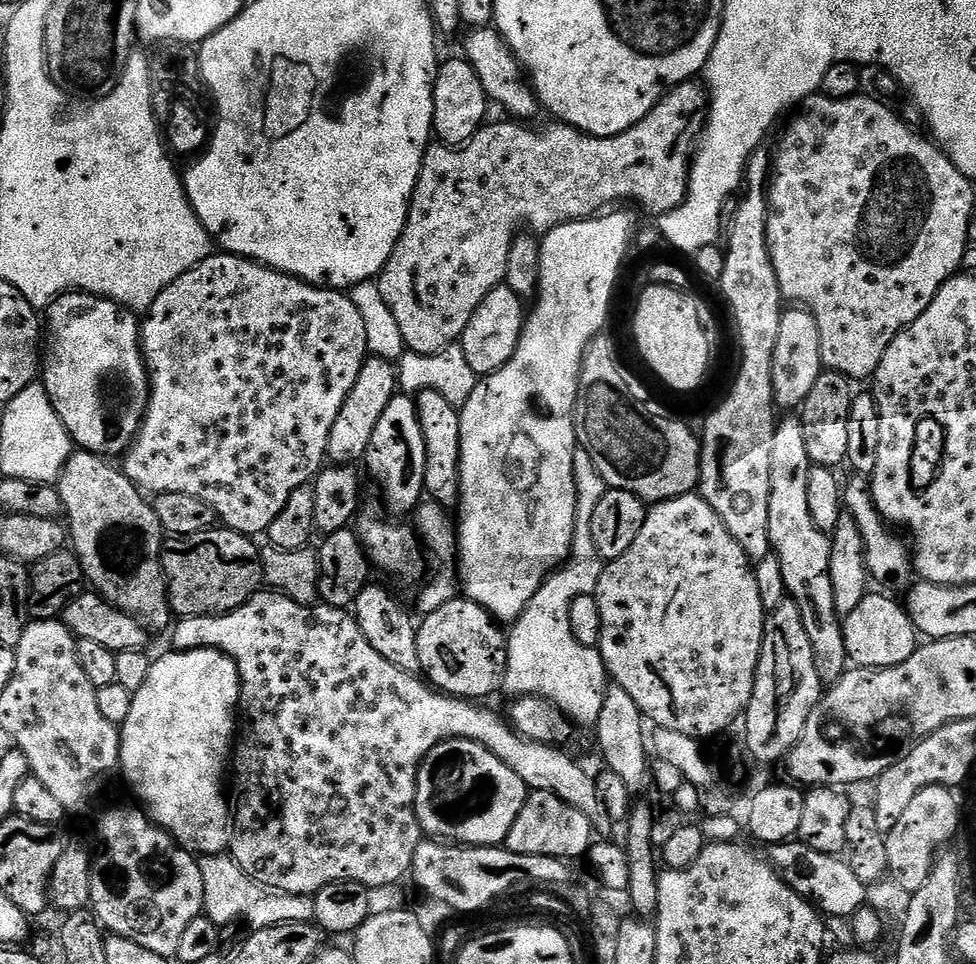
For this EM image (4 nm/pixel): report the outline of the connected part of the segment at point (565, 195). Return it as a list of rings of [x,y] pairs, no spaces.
[[[689,82],[680,84],[676,88],[669,88],[664,97],[654,105],[650,114],[642,118],[630,130],[613,136],[588,136],[577,128],[559,122],[548,122],[545,128],[528,128],[524,122],[508,122],[512,124],[485,123],[472,140],[463,146],[449,146],[439,142],[433,143],[426,150],[422,170],[418,182],[414,186],[412,200],[408,203],[408,217],[406,226],[394,246],[394,254],[386,262],[386,266],[380,272],[378,283],[382,290],[382,298],[386,298],[386,306],[390,306],[390,314],[398,321],[398,330],[402,330],[402,338],[407,351],[422,354],[438,354],[446,350],[450,345],[457,343],[464,335],[466,326],[470,326],[470,318],[474,318],[474,310],[482,306],[482,298],[490,294],[490,290],[501,287],[504,284],[506,274],[506,258],[510,255],[510,246],[516,241],[521,230],[528,229],[536,234],[547,234],[560,224],[573,224],[576,220],[592,220],[595,212],[616,204],[619,200],[636,200],[636,204],[648,216],[659,218],[670,214],[675,208],[681,208],[688,199],[688,176],[692,173],[692,157],[700,142],[700,135],[704,133],[704,125],[708,123],[708,93],[699,83]]]

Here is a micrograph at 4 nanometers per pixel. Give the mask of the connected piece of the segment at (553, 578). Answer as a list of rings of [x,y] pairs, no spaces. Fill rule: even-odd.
[[[578,448],[575,452],[574,476],[578,506],[572,555],[544,581],[544,585],[540,587],[538,594],[534,594],[519,620],[511,625],[510,651],[503,691],[509,692],[512,698],[541,696],[543,700],[558,706],[565,716],[577,725],[594,726],[598,722],[598,716],[602,714],[602,704],[610,677],[604,668],[599,648],[582,646],[578,638],[574,638],[574,630],[570,630],[570,606],[574,598],[595,593],[605,566],[605,561],[601,560],[596,552],[589,524],[608,487],[598,474],[587,449]]]

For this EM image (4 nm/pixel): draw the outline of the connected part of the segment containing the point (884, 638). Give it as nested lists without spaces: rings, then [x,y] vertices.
[[[880,590],[869,591],[862,602],[858,602],[858,607],[843,617],[846,654],[855,667],[893,668],[906,662],[906,658],[910,658],[910,654],[917,650],[918,633],[907,607],[901,601],[899,604],[888,596],[891,595]]]

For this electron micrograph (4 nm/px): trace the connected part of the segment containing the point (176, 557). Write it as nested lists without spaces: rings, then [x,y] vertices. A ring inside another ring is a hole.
[[[209,526],[202,534],[169,539],[160,553],[160,565],[168,581],[173,613],[177,617],[210,616],[241,608],[256,595],[264,580],[262,552],[256,549],[256,543],[253,537],[223,526]]]

